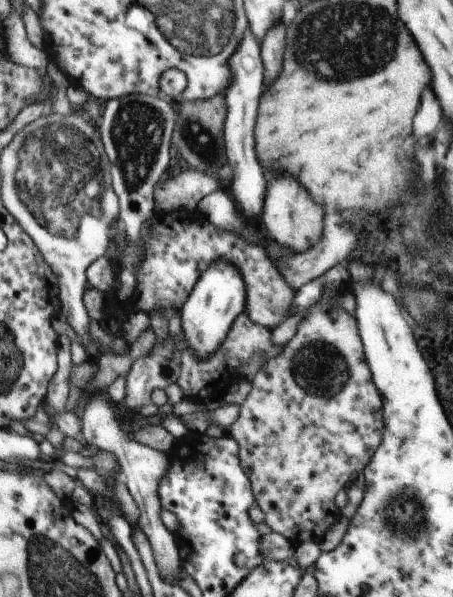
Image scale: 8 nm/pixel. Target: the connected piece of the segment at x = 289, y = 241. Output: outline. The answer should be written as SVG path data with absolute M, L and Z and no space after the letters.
M280 174L278 178L268 175L267 177L267 191L260 220L264 222L268 236L274 240L274 243L294 254L306 252L321 239L324 226L322 208L314 204L308 192L290 176Z

